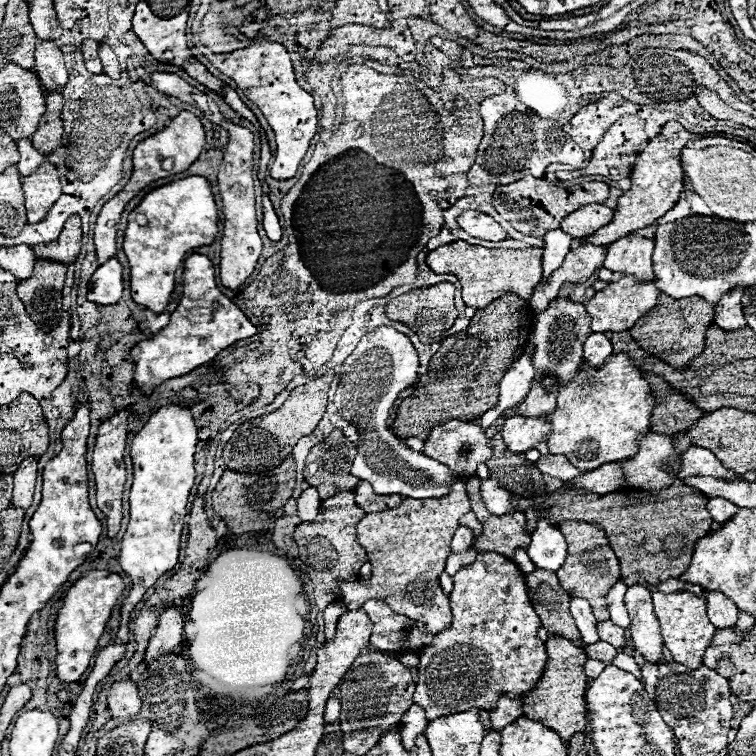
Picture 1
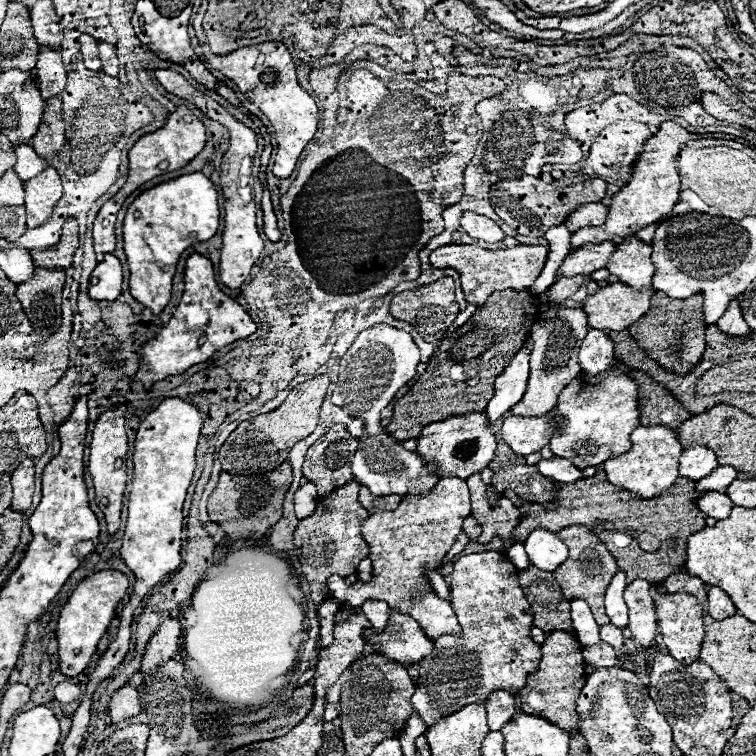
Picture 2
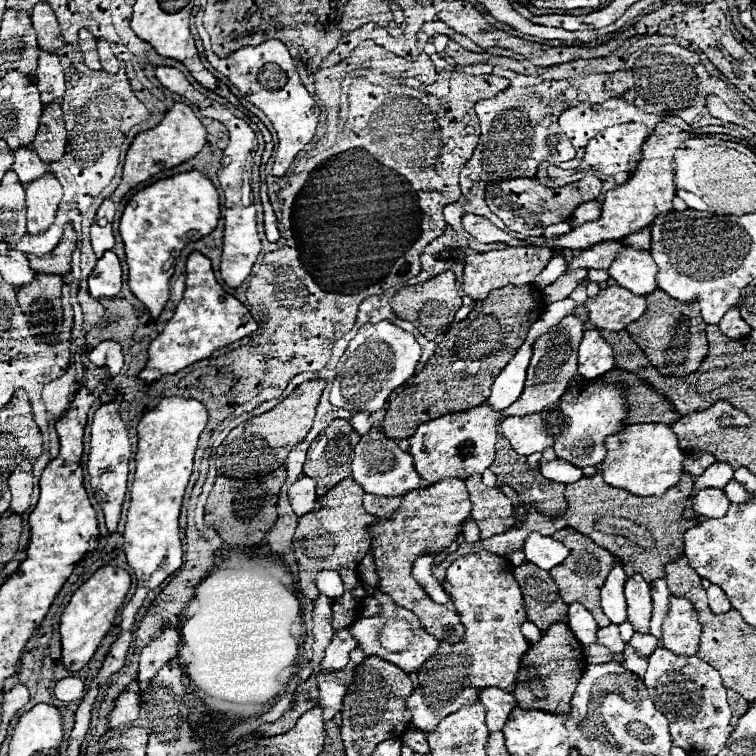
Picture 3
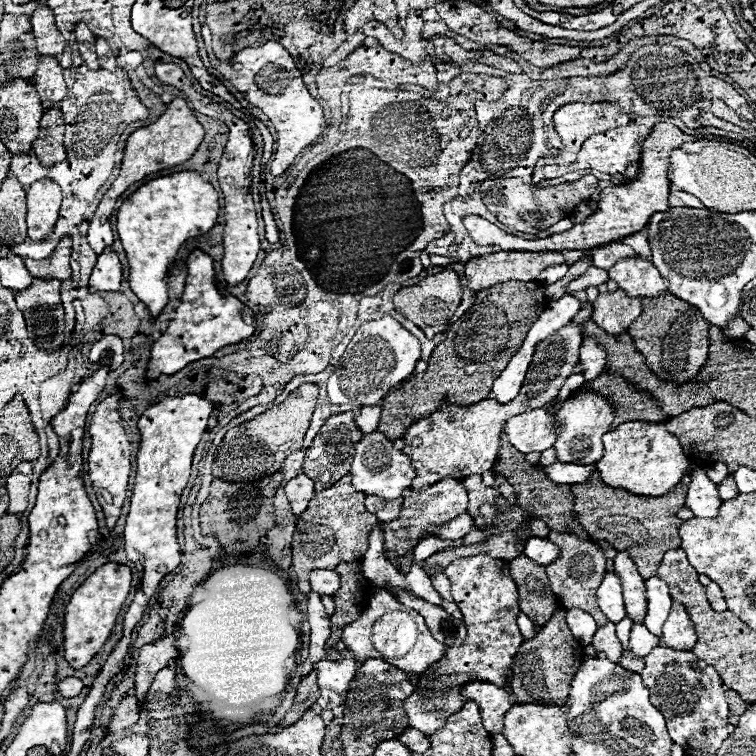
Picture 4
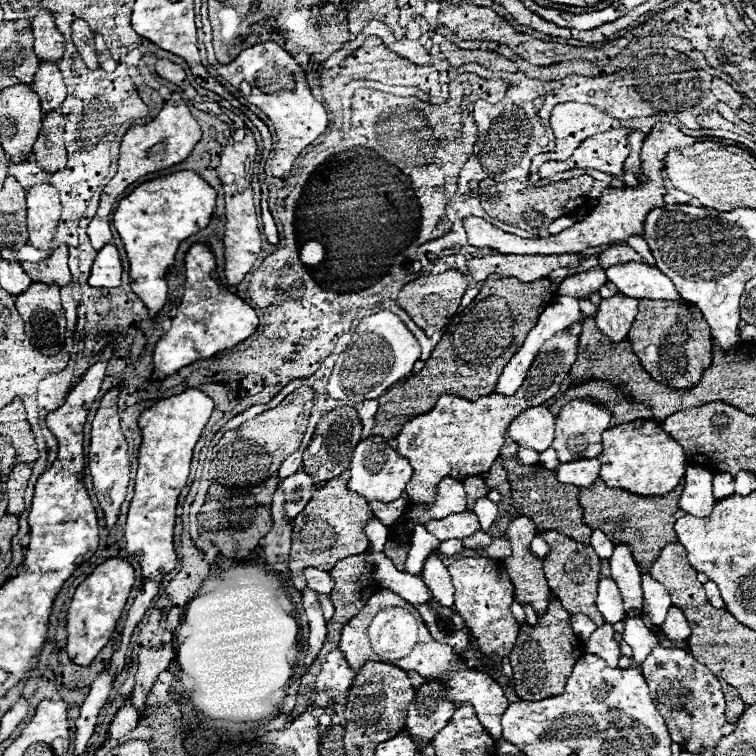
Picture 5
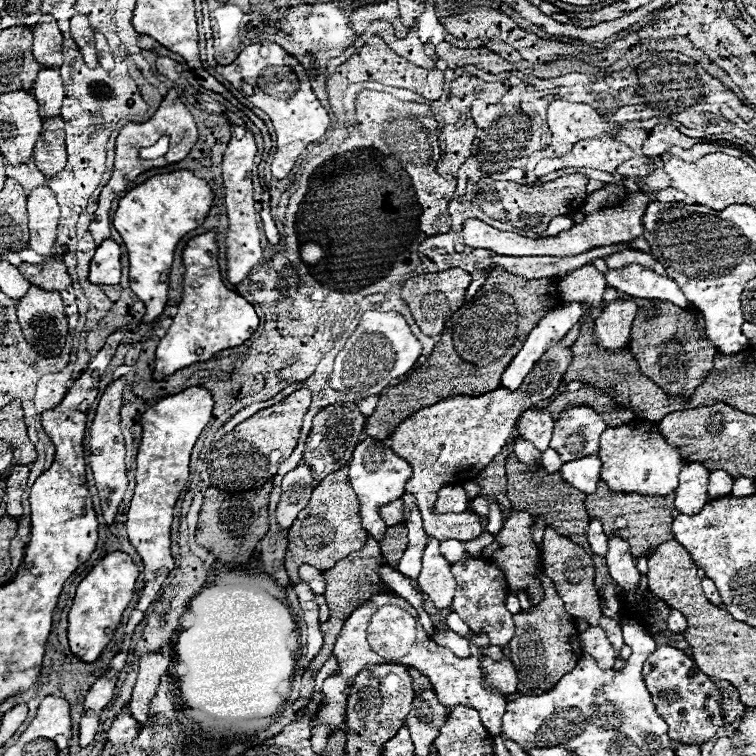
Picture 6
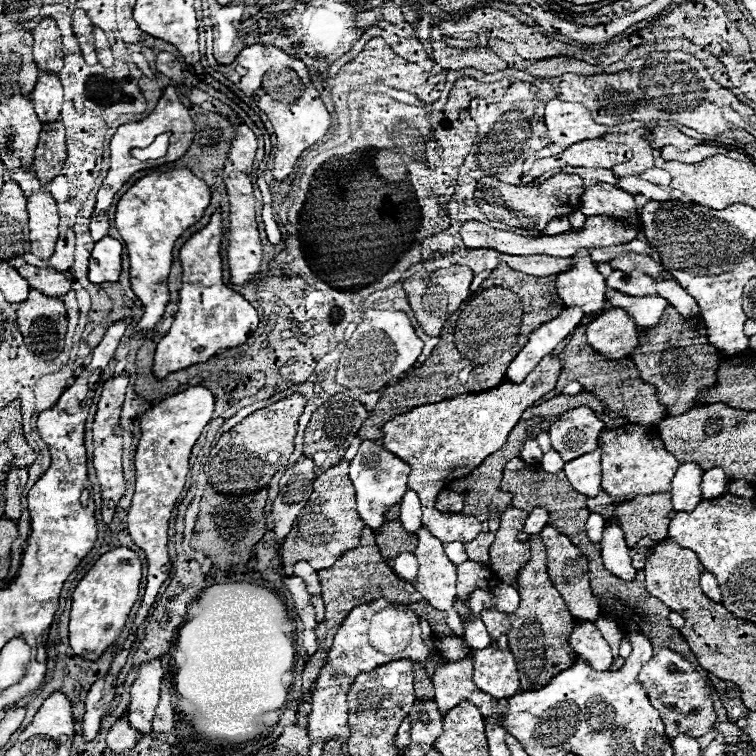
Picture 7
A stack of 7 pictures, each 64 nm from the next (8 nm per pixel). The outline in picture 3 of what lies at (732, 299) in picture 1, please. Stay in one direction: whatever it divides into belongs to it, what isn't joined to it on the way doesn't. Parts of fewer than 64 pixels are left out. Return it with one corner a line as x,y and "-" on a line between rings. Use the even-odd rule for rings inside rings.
732,308
726,312
726,316
720,320
720,330
728,336
728,338
744,338
748,336
748,332
752,330
738,314
738,308

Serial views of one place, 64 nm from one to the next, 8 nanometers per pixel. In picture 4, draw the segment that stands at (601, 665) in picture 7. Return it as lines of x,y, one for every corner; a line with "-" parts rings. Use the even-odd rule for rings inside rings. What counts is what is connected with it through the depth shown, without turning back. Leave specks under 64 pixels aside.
610,622
596,630
596,634
592,638
592,646
594,646
594,650
598,650
600,656
604,656
608,660
618,662
618,658
622,656
622,644
616,638
614,624
610,624

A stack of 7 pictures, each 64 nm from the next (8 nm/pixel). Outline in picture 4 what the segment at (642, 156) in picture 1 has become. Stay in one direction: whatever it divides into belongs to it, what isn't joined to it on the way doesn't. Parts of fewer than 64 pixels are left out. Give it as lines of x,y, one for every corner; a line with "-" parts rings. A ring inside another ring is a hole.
658,122
652,132
646,136
642,144
642,154
640,154
640,170
634,182
622,184
622,186
610,186
600,192
598,200
598,210
588,216
588,220
574,224
570,230
562,234
552,234
548,238
538,238
538,240
524,240
512,234
506,234
492,222
480,216
466,216
464,226
470,232
472,240
480,246
498,246
500,250
514,250
514,252
562,252
562,250
590,250
598,248
602,244
618,242
620,238
626,238
630,234
640,232
650,216
654,212
666,212
668,210
668,162
670,162
670,152
674,148
680,148
684,142
694,142
698,140
696,136
688,136
682,130
678,130
674,124
668,122

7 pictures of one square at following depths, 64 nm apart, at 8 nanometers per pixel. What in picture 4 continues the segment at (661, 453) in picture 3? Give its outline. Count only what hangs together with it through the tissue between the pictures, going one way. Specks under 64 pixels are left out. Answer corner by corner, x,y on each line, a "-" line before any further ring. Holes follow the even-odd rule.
626,422
602,436
604,456
596,464
602,480
612,488
624,488
632,494
664,496
688,472
688,458
684,456
676,436
666,432
664,422

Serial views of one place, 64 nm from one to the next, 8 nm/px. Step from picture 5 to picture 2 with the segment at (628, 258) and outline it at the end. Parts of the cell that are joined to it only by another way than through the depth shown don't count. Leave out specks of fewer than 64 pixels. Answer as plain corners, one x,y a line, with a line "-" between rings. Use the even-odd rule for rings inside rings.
586,244
582,248
572,250
572,254
564,260
564,264
558,270
558,276
576,276
586,274
590,276
594,270
606,268
616,244

